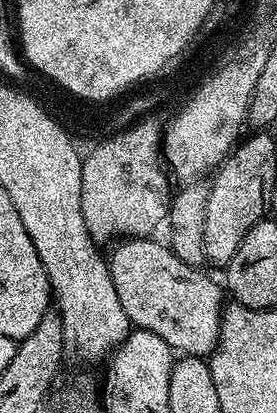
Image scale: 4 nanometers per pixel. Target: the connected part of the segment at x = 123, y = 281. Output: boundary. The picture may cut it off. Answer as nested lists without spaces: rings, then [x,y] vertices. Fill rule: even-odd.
[[[123,238],[114,245],[115,248],[109,252],[109,263],[111,265],[111,277],[113,278],[113,286],[117,286],[117,298],[121,298],[121,306],[125,310],[125,314],[131,319],[132,325],[136,329],[142,330],[144,332],[150,332],[152,337],[156,341],[164,340],[171,348],[176,348],[176,353],[182,354],[184,356],[202,356],[204,358],[210,357],[211,353],[215,351],[215,345],[219,343],[219,331],[221,330],[221,322],[223,321],[223,310],[225,307],[225,292],[215,280],[210,280],[206,276],[205,271],[200,270],[198,267],[191,267],[181,260],[174,253],[166,243],[163,244],[156,238]]]

